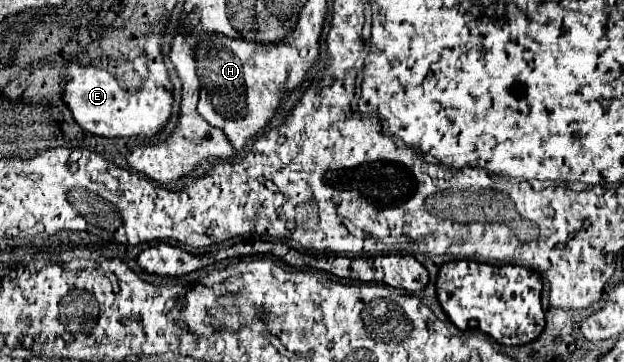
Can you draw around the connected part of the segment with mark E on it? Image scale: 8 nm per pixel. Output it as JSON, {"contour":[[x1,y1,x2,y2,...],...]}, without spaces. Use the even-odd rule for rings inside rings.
{"contour":[[150,35,146,37,150,77,144,81,142,89,132,95,128,91,120,89,118,81,104,69,78,67,76,63,66,67,66,75,70,75,70,81,68,81,68,91,64,91,64,101,68,103,76,123,84,131,88,131,92,135,100,135,100,137,110,137,110,139,114,139,114,137,152,139,154,135,164,131,164,127,168,125,168,121,172,117,174,85,168,77,160,45,162,45,162,39,150,37]]}

